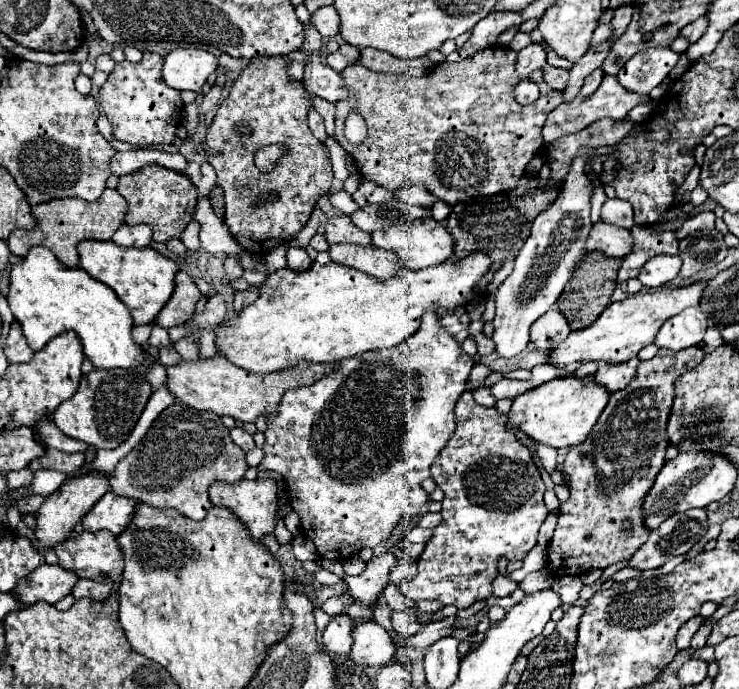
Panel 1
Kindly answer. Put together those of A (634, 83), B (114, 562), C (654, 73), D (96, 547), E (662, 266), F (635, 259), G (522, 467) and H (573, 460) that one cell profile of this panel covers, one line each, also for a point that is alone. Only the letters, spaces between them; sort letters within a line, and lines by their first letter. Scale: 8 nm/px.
A C
B D
E
F
G
H

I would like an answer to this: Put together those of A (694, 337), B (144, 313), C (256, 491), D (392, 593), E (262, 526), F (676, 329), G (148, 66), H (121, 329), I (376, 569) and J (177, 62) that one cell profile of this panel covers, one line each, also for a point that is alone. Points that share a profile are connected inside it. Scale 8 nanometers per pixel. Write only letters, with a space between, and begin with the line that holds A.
A F
B
C E
D
G
H
I
J

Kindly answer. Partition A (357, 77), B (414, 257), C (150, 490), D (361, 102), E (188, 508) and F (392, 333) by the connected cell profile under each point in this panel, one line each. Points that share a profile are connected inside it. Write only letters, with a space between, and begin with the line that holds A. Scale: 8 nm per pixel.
A D
B
C E
F

